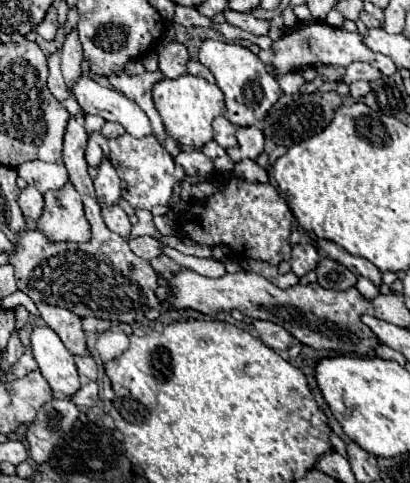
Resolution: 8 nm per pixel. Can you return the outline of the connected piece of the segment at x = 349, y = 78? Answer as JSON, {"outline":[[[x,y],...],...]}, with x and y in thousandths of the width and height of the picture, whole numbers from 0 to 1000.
{"outline":[[[861,128],[856,137],[846,137],[832,170],[841,174],[856,174],[866,166],[895,166],[895,170],[910,170],[920,166],[929,153],[924,145],[915,145],[905,133],[890,133],[890,128]]]}

